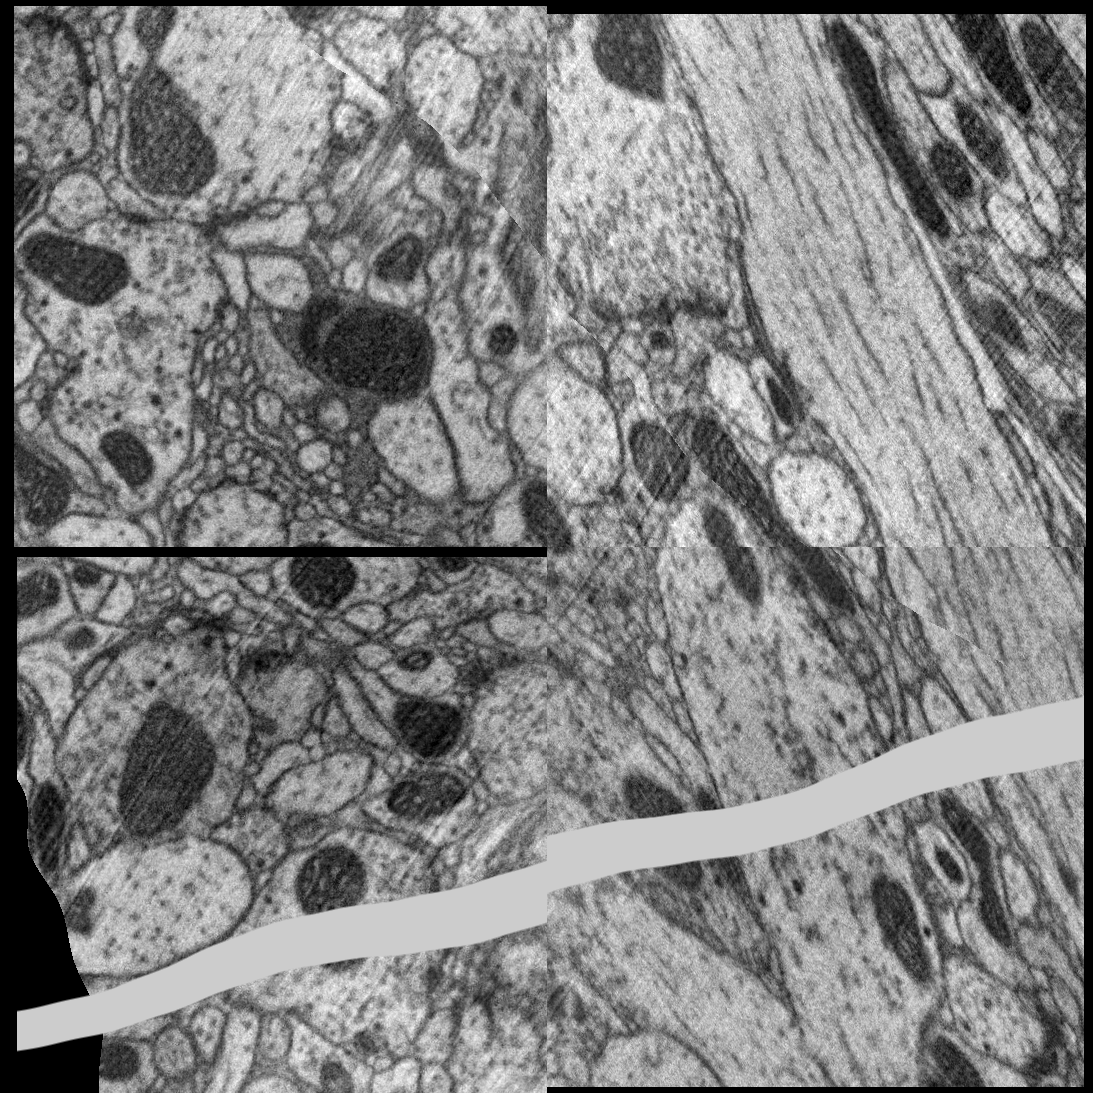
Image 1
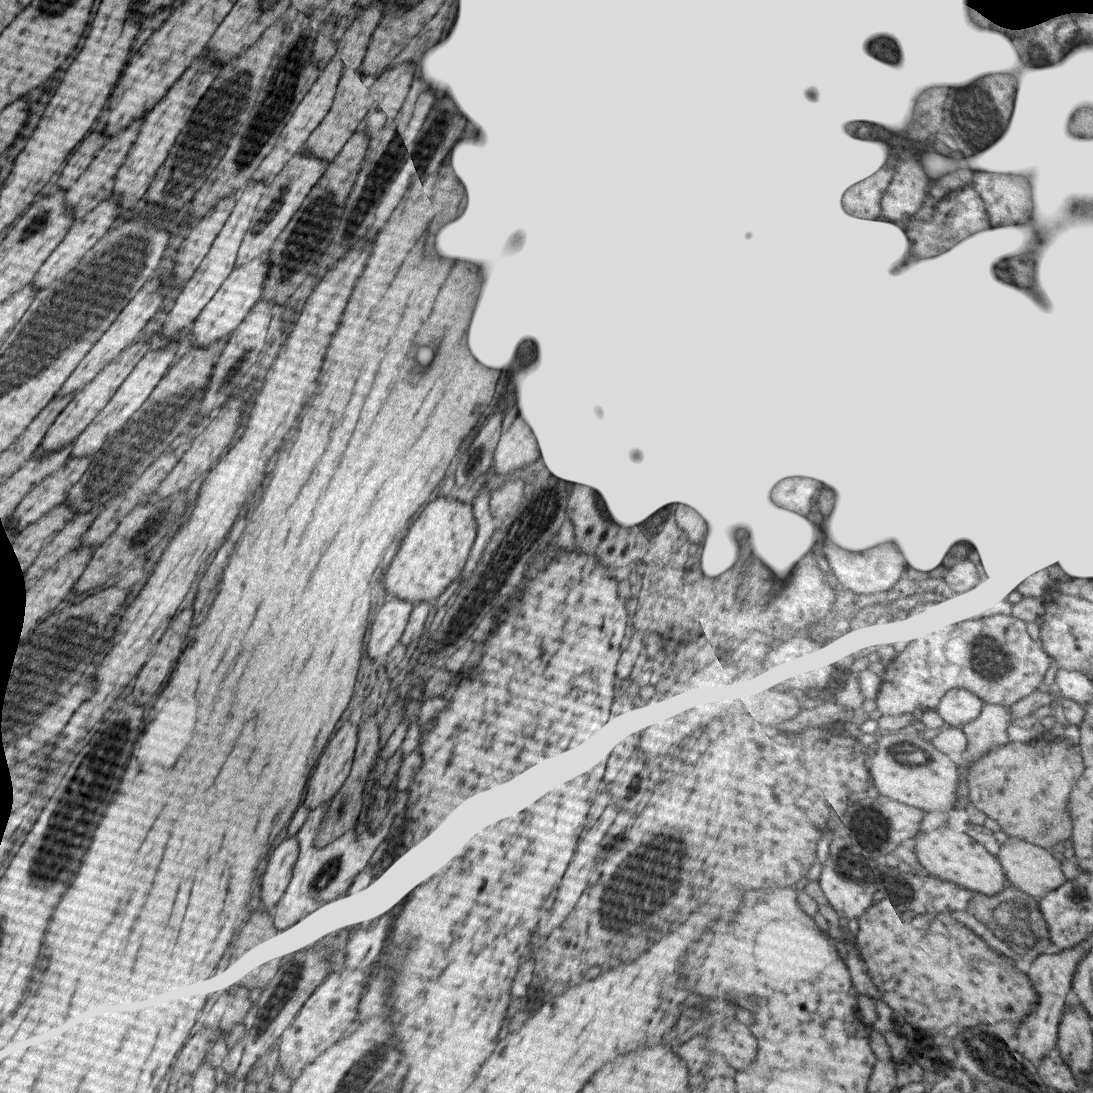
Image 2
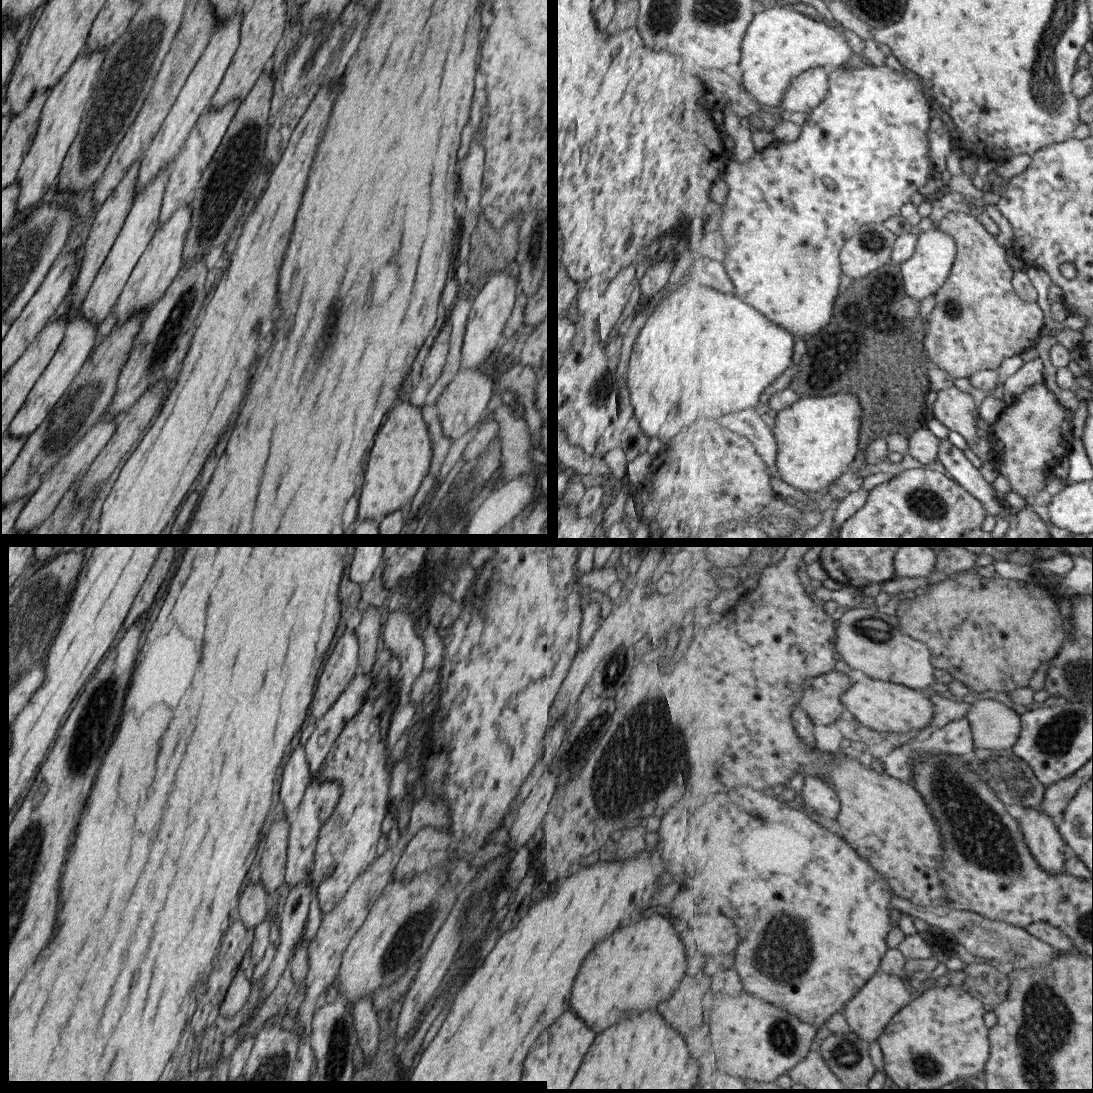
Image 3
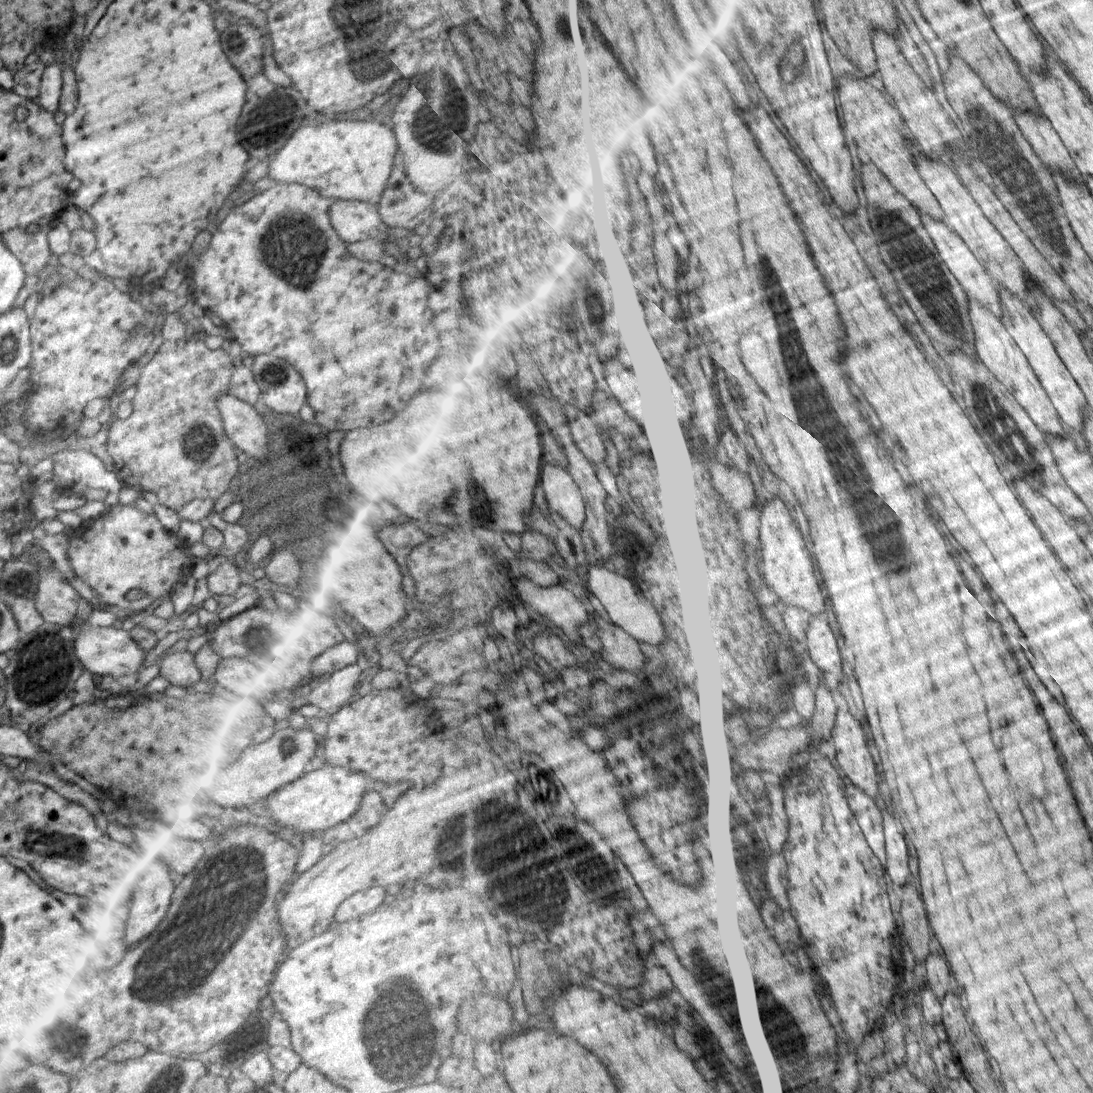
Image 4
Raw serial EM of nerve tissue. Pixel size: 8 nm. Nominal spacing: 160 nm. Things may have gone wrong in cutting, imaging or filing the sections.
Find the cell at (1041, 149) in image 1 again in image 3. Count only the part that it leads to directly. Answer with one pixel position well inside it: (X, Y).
(110, 216)

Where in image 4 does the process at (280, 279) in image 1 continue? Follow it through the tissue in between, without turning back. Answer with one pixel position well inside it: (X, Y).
(242, 425)

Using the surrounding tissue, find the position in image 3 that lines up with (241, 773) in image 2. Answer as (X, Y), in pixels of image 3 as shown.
(229, 719)

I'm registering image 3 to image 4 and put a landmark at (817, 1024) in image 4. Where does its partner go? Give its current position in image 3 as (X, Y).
(393, 912)

